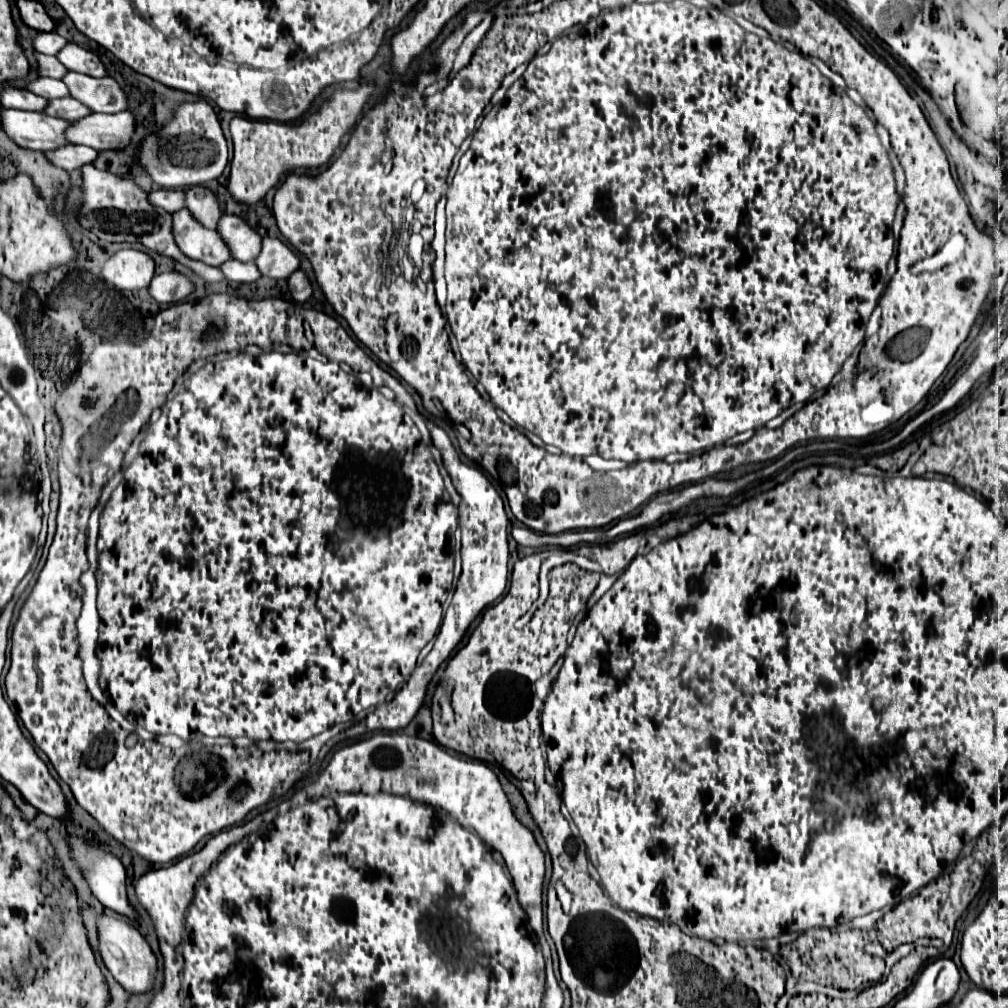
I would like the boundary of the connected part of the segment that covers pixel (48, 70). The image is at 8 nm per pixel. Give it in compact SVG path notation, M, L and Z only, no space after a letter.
M34 51L34 59L36 59L36 63L38 63L38 75L62 79L64 73L68 71L68 69L66 69L56 57L52 57L52 55L42 55L42 53Z

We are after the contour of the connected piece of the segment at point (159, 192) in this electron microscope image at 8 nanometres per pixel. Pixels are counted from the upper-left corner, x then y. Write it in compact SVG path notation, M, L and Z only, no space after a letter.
M156 189L150 193L150 201L156 207L162 207L166 213L180 211L184 207L184 191L168 191L168 189Z

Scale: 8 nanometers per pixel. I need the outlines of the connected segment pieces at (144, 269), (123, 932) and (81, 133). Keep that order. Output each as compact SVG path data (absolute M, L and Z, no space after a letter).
M136 249L114 253L102 267L102 277L114 289L144 289L154 277L154 261Z
M100 913L96 917L96 929L98 929L98 951L112 977L132 993L150 991L154 981L154 971L156 971L156 957L150 945L146 943L146 939L140 935L140 931L130 923L106 913Z
M130 111L104 115L90 113L82 117L82 121L72 121L66 131L66 139L70 143L88 145L96 151L104 149L122 149L130 143L130 135L134 131L134 117Z

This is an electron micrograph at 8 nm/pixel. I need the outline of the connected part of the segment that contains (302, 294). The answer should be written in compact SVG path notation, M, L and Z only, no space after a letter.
M296 271L288 277L288 291L296 303L304 303L312 295L312 287L302 271Z

